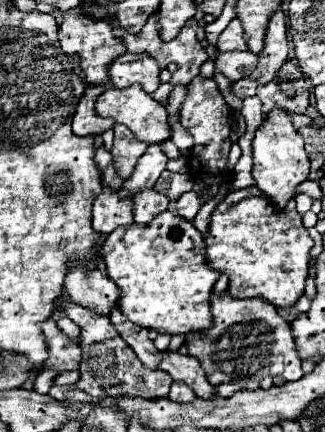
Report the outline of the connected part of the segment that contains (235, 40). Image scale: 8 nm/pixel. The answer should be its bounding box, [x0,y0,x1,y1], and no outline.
[216,19,248,51]

